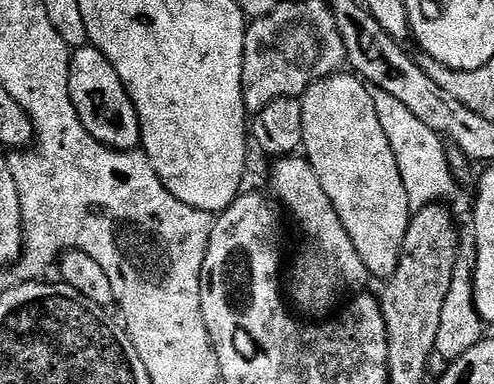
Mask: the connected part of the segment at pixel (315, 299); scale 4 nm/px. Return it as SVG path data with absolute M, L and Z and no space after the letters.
M281 157L274 163L277 164L274 165L273 176L269 179L273 186L272 198L293 214L294 221L305 234L301 256L293 263L293 276L290 279L288 276L287 279L288 298L291 303L293 298L292 306L302 316L328 316L332 312L329 310L346 298L345 290L348 287L357 287L367 279L365 266L347 229L343 229L339 221L339 213L335 213L327 193L323 193L323 185L319 185L319 177L315 177L315 169L311 169L309 160L304 157Z

